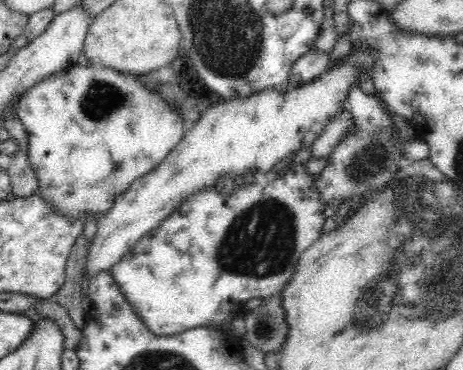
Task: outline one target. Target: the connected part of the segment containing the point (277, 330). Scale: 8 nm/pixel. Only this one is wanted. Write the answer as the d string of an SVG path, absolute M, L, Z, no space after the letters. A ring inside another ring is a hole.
M280 294L263 299L262 307L243 315L247 334L244 339L264 354L277 352L288 335Z

